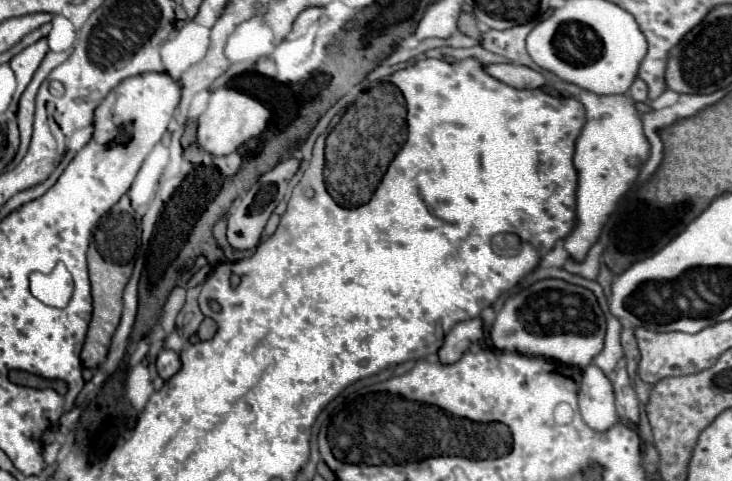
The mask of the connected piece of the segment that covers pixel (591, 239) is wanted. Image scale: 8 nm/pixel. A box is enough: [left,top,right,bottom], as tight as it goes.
[565,91,649,261]

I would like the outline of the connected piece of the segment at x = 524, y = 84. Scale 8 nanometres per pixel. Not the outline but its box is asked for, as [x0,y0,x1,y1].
[485,63,545,89]

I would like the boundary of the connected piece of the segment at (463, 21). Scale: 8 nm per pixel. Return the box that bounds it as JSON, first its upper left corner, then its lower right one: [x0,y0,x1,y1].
[459,11,481,39]

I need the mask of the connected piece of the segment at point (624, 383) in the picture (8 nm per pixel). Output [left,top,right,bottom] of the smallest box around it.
[611,367,639,425]

